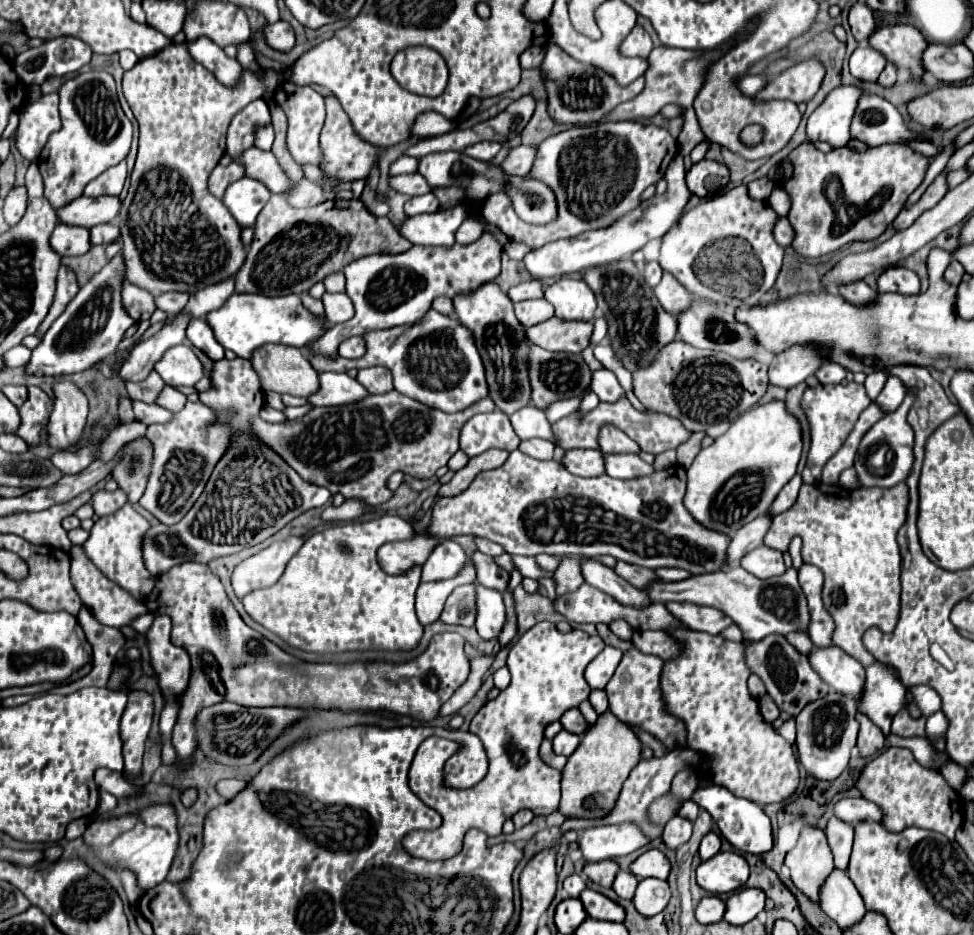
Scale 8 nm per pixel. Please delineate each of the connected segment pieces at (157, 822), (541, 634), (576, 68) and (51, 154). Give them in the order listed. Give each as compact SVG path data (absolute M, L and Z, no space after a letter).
M151 804L139 812L131 812L111 820L93 820L83 838L95 848L105 864L133 870L137 874L139 886L149 890L165 880L175 858L179 846L177 814L173 804Z
M539 622L521 636L507 658L511 673L509 688L487 702L469 724L469 732L479 736L489 760L487 776L479 784L467 790L443 787L440 779L443 779L445 760L457 752L459 744L445 738L427 738L419 746L409 770L409 788L427 806L437 808L443 824L437 830L409 832L403 838L403 848L411 856L423 860L449 860L459 854L451 852L451 848L463 848L463 836L471 828L483 830L487 836L499 836L503 822L519 810L527 808L535 816L559 810L561 772L539 758L543 730L549 722L559 720L561 712L589 698L591 688L583 672L603 648L605 642L599 636L589 636L583 630L561 634L551 622Z
M551 46L541 64L541 78L547 90L547 112L553 114L553 120L559 124L591 124L603 120L615 106L621 102L633 100L645 86L645 78L637 78L629 86L621 86L613 80L611 74L577 62L567 52L561 52L557 46Z
M83 72L73 80L67 80L61 90L61 128L53 132L39 154L39 168L45 184L45 198L57 210L67 202L79 198L83 188L103 174L107 168L127 158L133 138L133 126L123 114L115 80L109 72Z

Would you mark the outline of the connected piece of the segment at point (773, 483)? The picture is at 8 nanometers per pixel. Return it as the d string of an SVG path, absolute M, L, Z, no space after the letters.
M769 402L747 410L711 446L701 448L691 468L687 468L687 494L683 498L687 512L703 528L723 532L727 536L735 534L747 522L755 520L757 516L763 516L771 506L771 502L775 500L775 496L779 494L779 490L795 476L801 458L801 448L803 442L799 422L793 416L789 416L789 412L785 412L783 402Z

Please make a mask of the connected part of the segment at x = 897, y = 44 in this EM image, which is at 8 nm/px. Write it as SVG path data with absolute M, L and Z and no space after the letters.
M909 24L881 26L869 36L869 46L879 50L889 62L897 64L897 68L907 66L913 76L921 76L921 52L927 48L927 40L923 34Z

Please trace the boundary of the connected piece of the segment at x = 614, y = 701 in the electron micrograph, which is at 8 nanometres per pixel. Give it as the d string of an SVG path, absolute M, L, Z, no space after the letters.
M631 648L629 652L625 652L613 678L607 684L609 712L613 712L623 722L631 722L651 732L669 750L677 750L677 748L685 748L685 726L677 718L671 718L665 712L665 706L661 700L661 688L659 688L661 668L663 668L663 660L659 656L643 654L637 648Z

